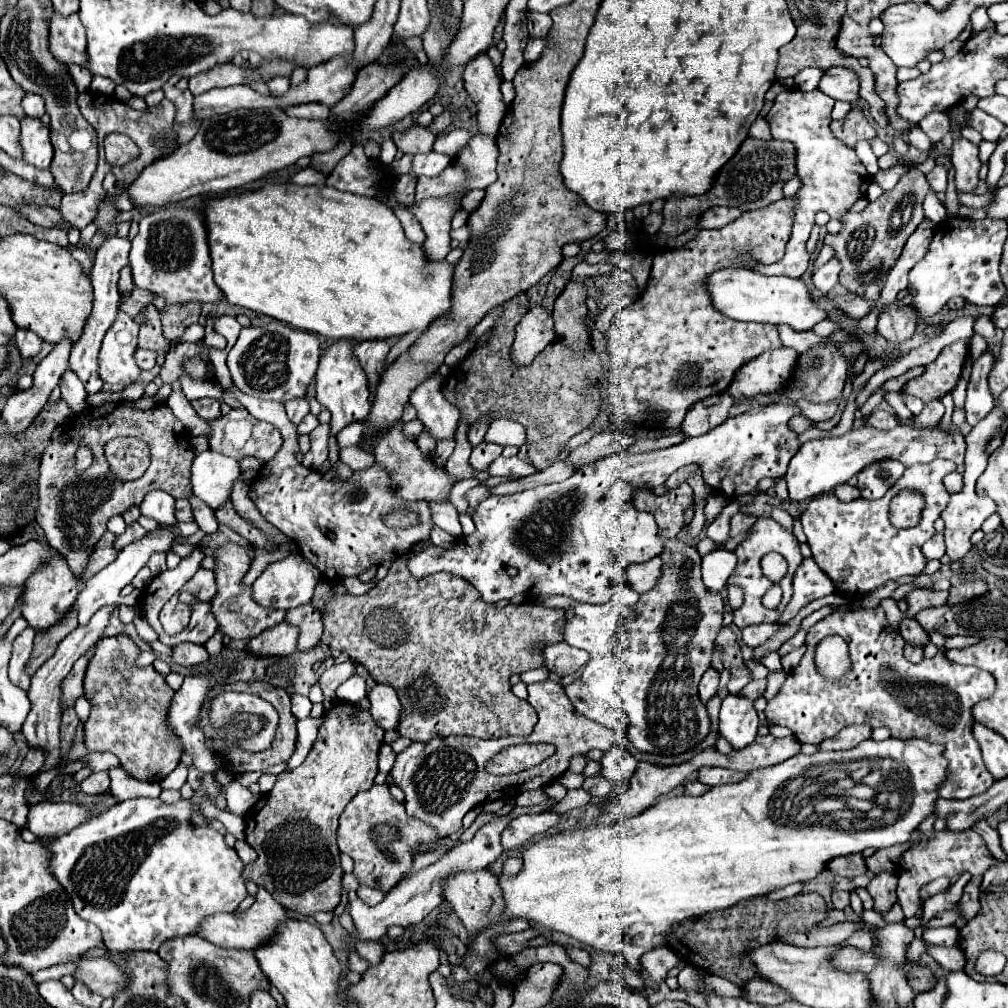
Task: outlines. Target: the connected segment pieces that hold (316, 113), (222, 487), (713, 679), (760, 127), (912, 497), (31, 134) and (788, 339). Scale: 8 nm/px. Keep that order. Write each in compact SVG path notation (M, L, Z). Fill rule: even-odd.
M309 102L309 104L299 104L299 106L291 106L285 110L289 116L297 116L297 118L327 118L331 108L319 102Z
M213 450L195 452L191 470L193 494L215 510L229 500L233 480L239 474L241 468L235 458L217 454Z
M709 668L699 682L699 698L703 702L707 702L709 698L715 696L717 688L719 688L719 672L715 668Z
M757 118L749 130L749 136L757 138L757 140L769 140L771 138L771 128L767 124L765 118Z
M901 492L891 502L891 522L893 526L913 526L917 524L917 516L923 508L923 498L917 492Z
M21 120L21 150L23 160L39 170L47 170L53 158L53 146L49 142L49 128L41 120Z
M777 326L777 330L779 330L779 338L781 338L783 346L793 348L797 352L803 352L803 350L811 348L813 344L819 344L821 340L825 340L825 338L813 334L813 332L795 332L795 330L789 330L789 326Z

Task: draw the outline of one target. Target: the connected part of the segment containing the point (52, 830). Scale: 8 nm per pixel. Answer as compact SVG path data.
M39 802L31 806L27 828L37 838L55 838L89 820L89 808L71 802Z

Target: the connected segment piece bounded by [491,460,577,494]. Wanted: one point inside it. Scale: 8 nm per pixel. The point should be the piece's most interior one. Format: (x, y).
(560, 470)

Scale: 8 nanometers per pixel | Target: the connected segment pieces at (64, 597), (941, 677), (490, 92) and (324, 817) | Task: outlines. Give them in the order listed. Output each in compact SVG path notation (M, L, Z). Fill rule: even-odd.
M57 558L45 566L39 568L37 574L33 574L27 582L25 582L25 592L23 592L23 618L29 622L31 628L35 628L37 632L57 624L61 620L61 614L65 614L77 600L77 580L73 576L73 572L69 570L69 566Z
M839 608L833 614L825 616L821 622L817 622L813 628L807 630L805 656L801 658L799 666L789 672L779 694L771 702L767 702L765 714L773 724L791 728L799 742L809 742L809 744L819 744L825 738L835 736L841 728L847 728L851 724L869 724L871 728L887 726L891 730L893 738L899 738L899 740L921 738L927 742L941 744L945 748L943 754L949 764L947 764L945 782L941 782L941 786L939 786L939 796L941 798L971 798L971 796L983 794L995 782L993 776L989 774L989 770L985 768L979 744L975 742L975 738L971 734L971 724L973 724L971 706L983 698L989 698L993 692L995 692L995 678L989 672L979 670L975 666L953 664L941 652L933 660L923 660L919 664L905 660L903 638L891 630L883 608L875 608L875 610L861 608L855 612ZM833 634L839 634L841 638L847 640L851 662L853 662L853 672L847 678L843 678L841 682L823 680L815 672L815 664L813 664L813 652L815 652L817 642L821 638L833 636Z
M479 54L465 66L463 84L477 104L479 132L497 134L507 108L501 102L501 78L497 76L495 64L487 54Z
M337 700L331 710L325 712L325 720L319 726L317 740L301 766L289 772L281 772L277 782L269 794L263 794L259 802L247 814L247 830L245 840L255 848L259 858L245 866L243 878L253 880L259 886L265 886L273 898L283 904L287 910L295 910L303 916L313 916L317 912L333 912L341 902L341 878L343 870L339 864L339 848L337 848L337 828L339 816L349 800L373 786L373 778L377 776L377 756L383 746L383 730L373 722L371 712L355 706L351 702Z

